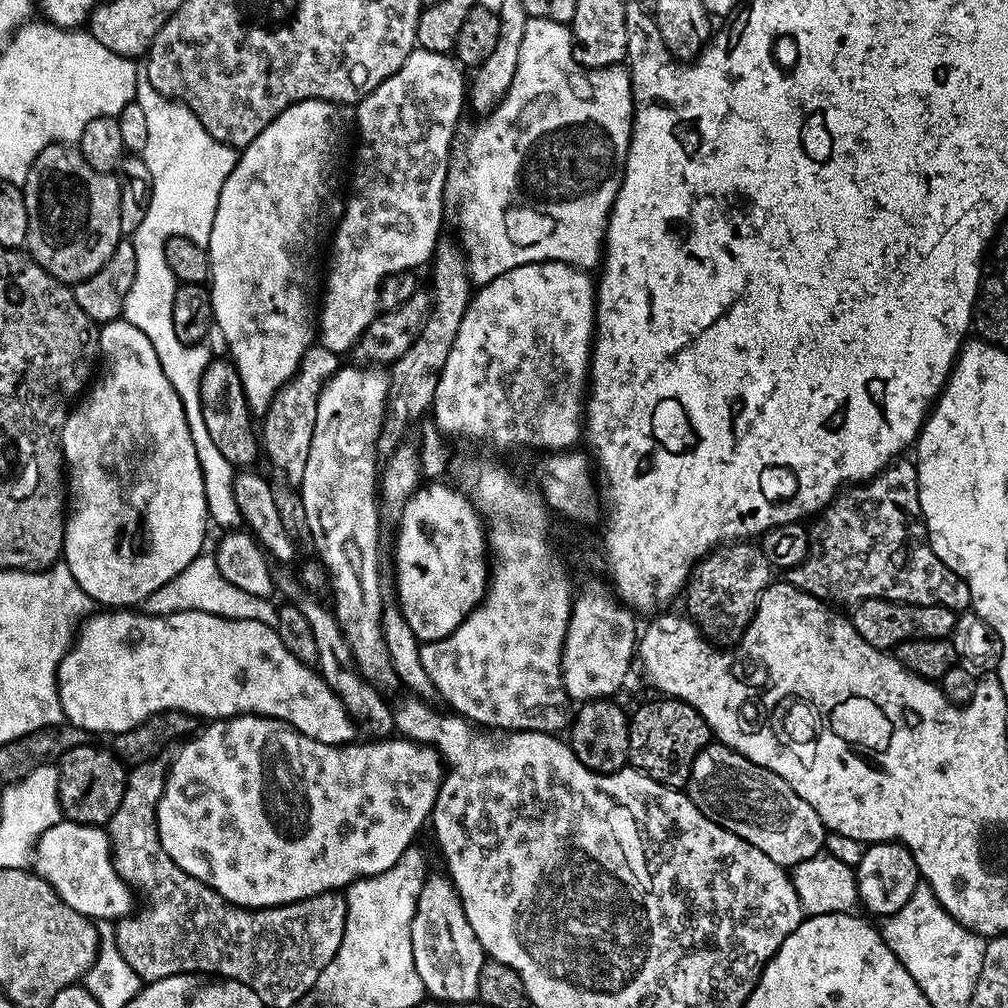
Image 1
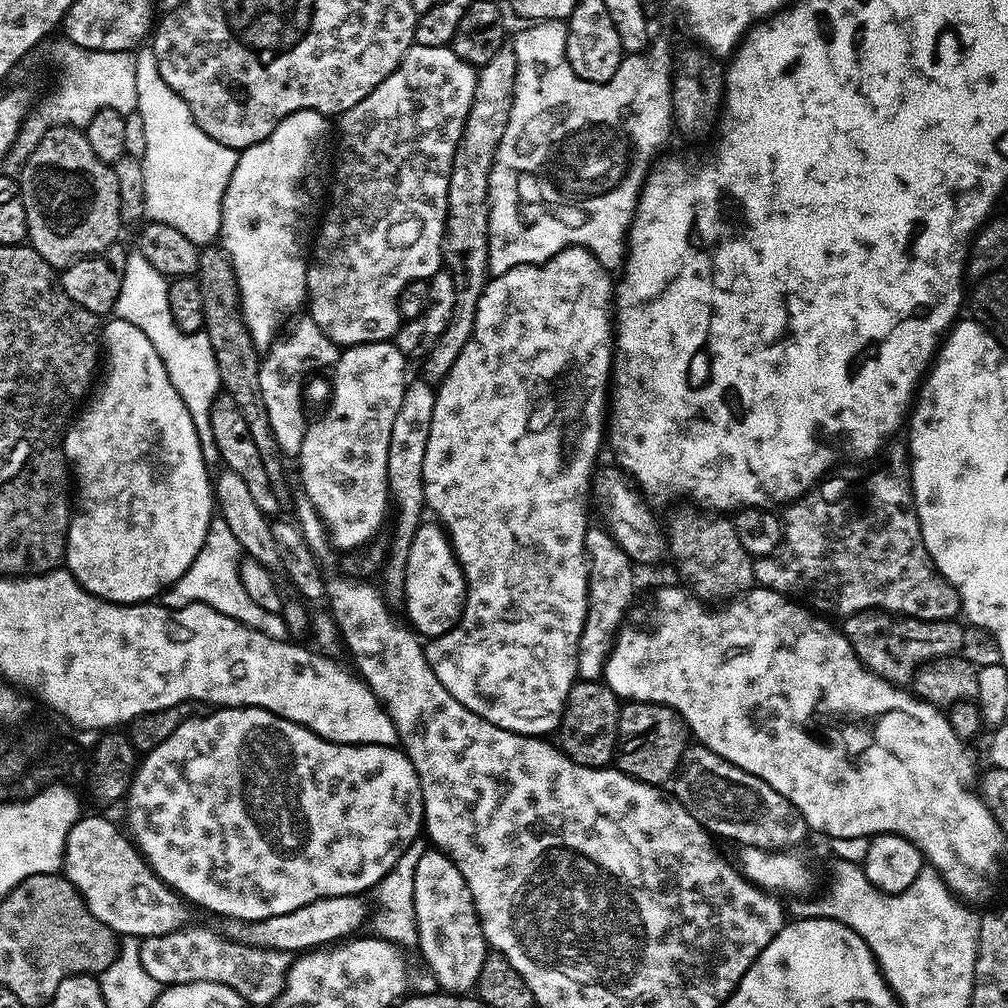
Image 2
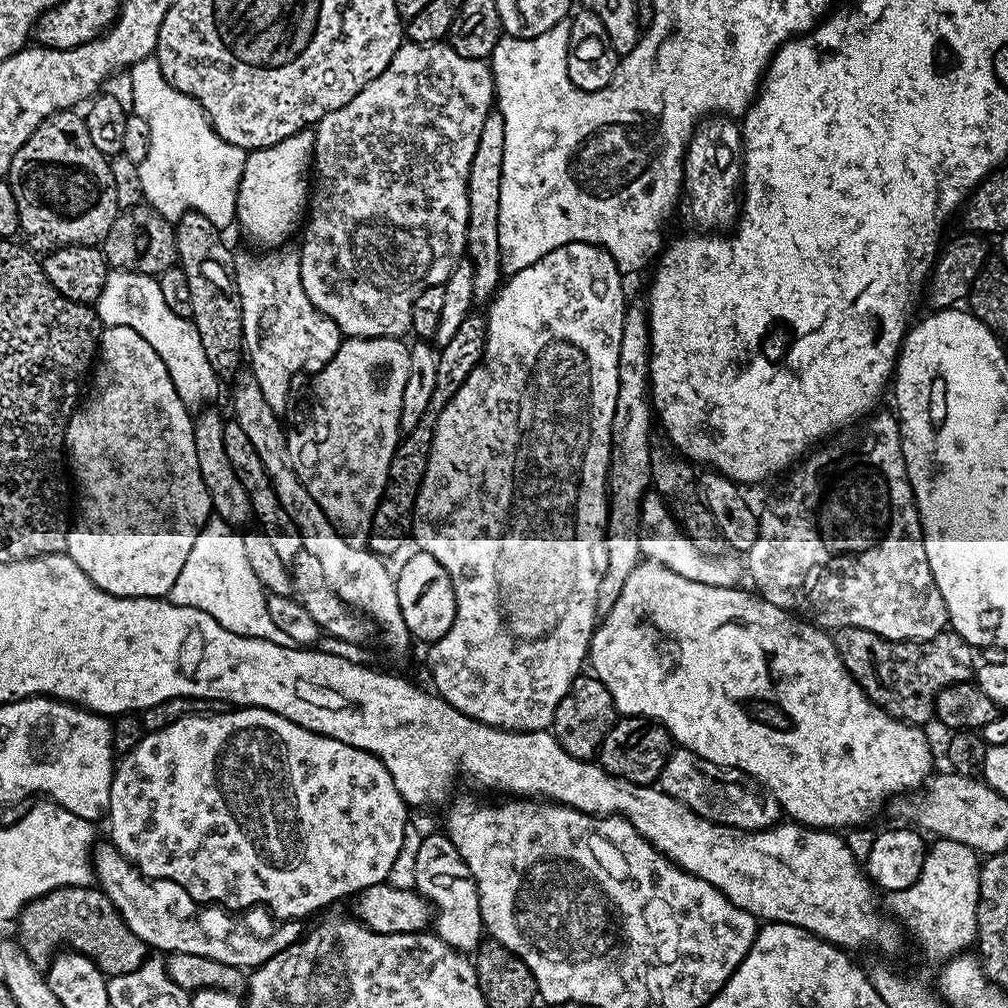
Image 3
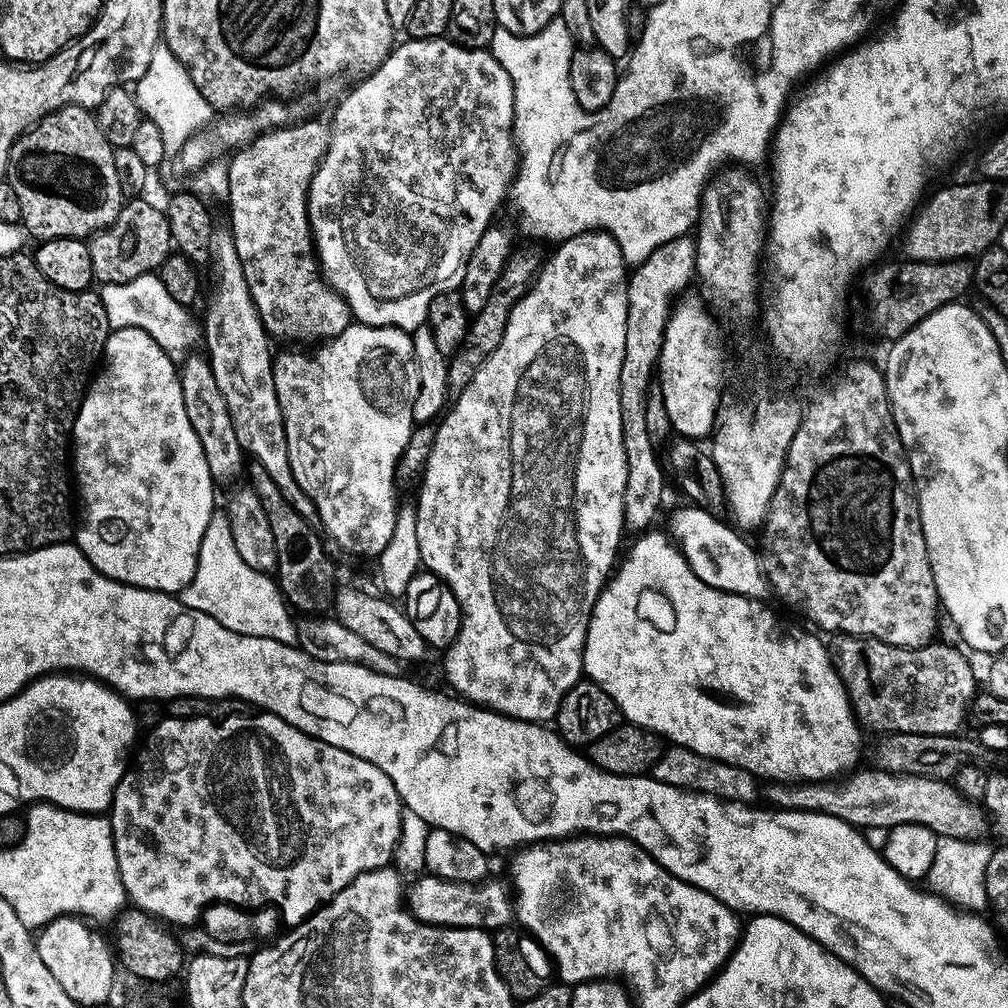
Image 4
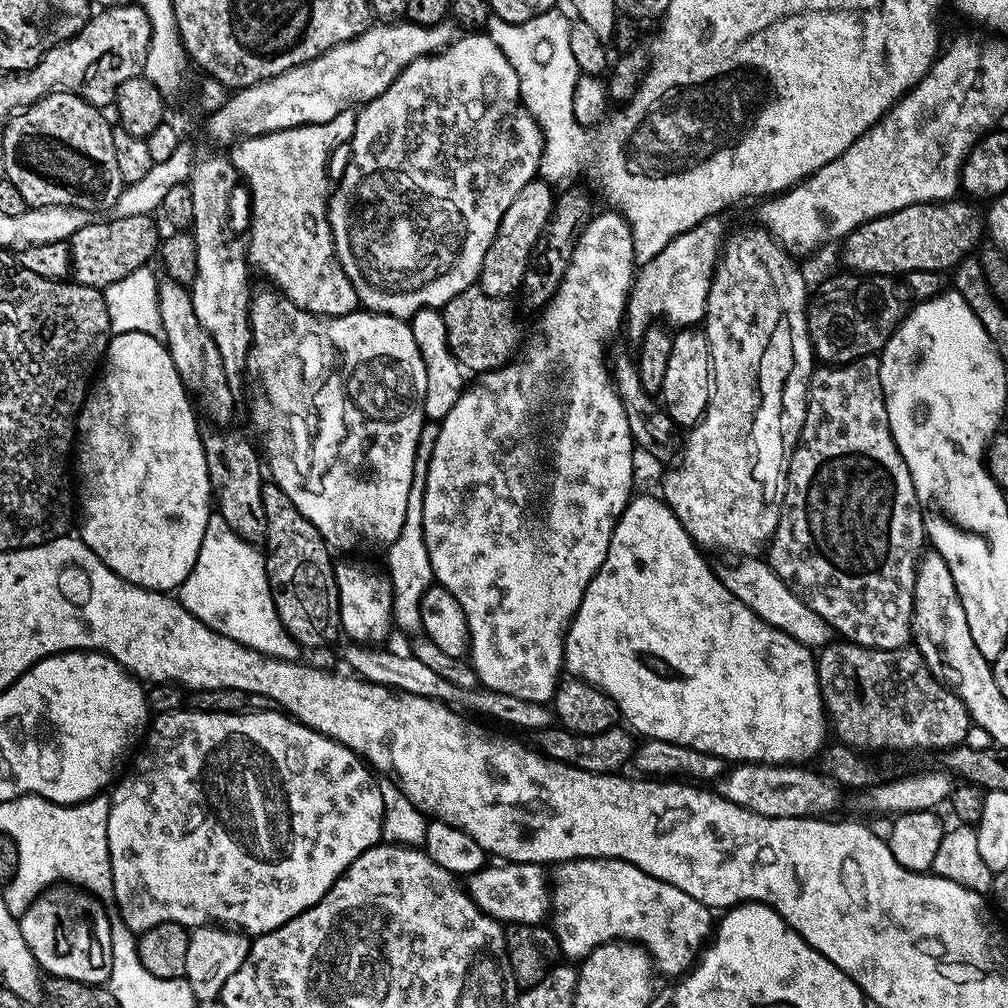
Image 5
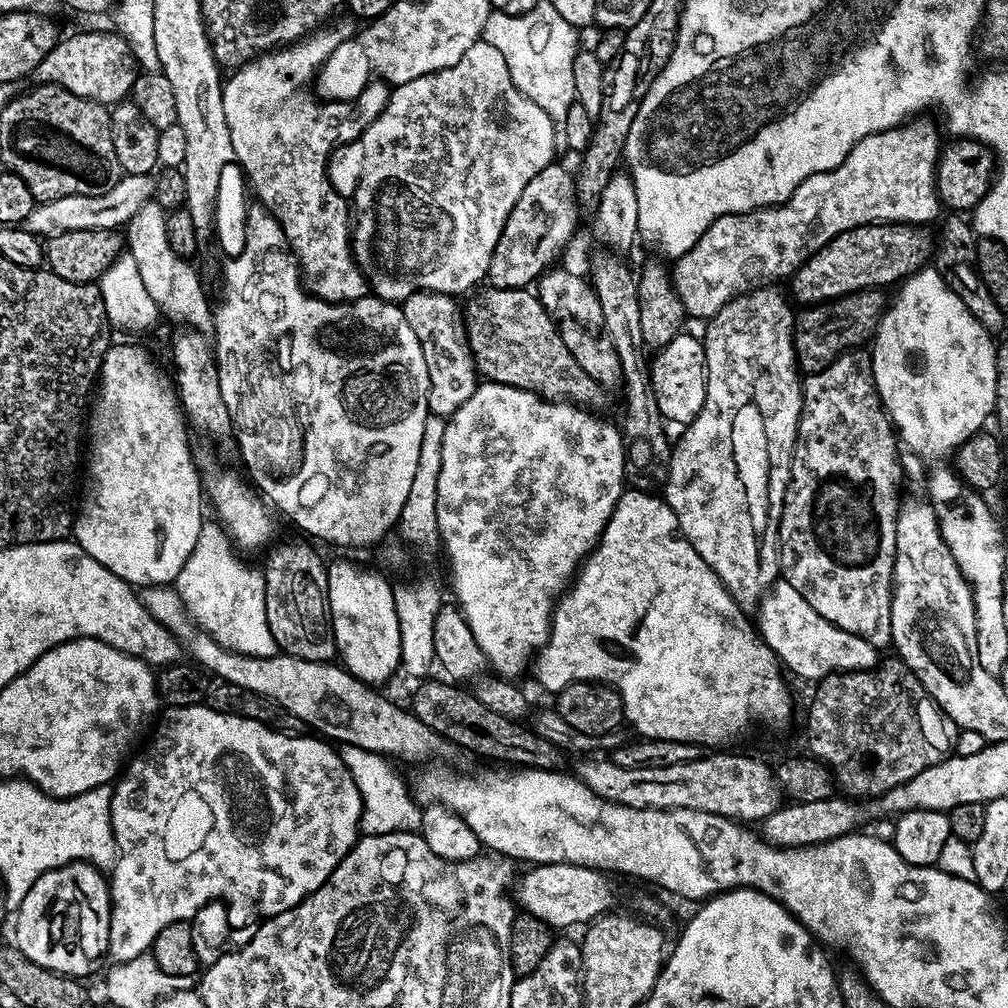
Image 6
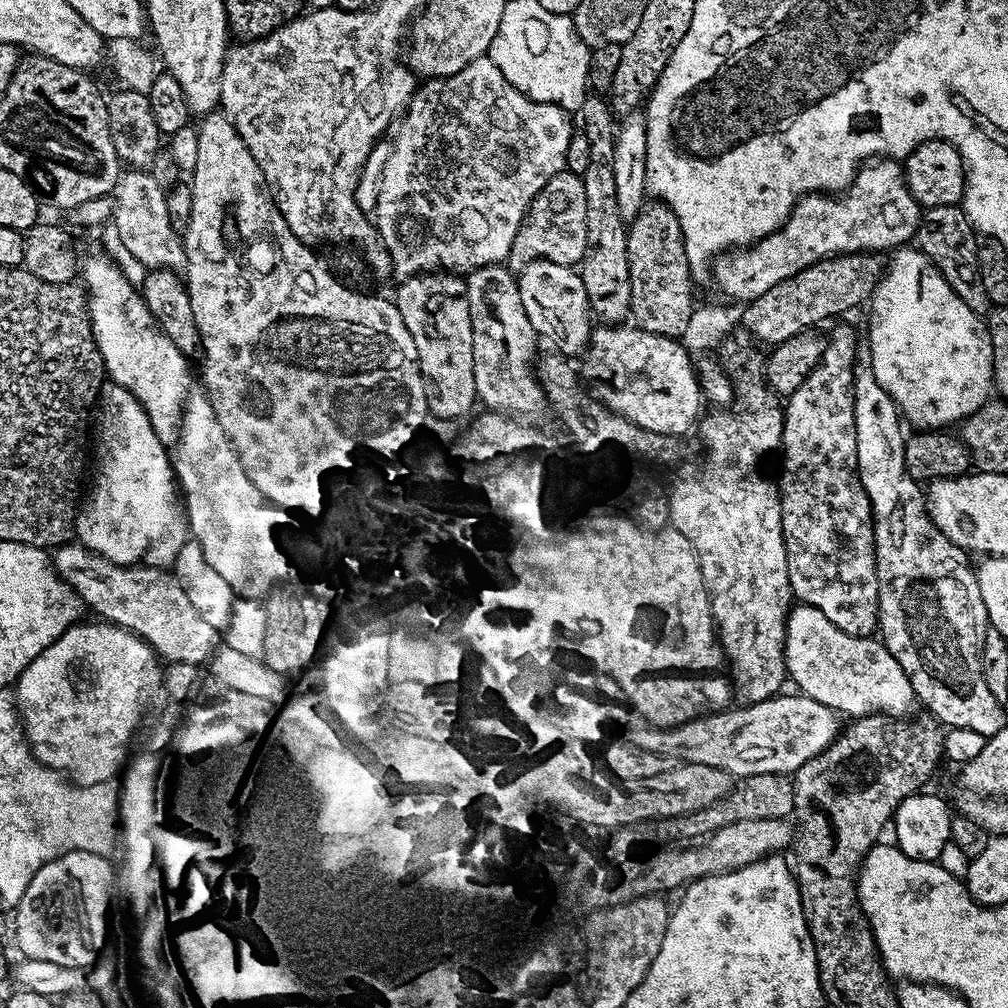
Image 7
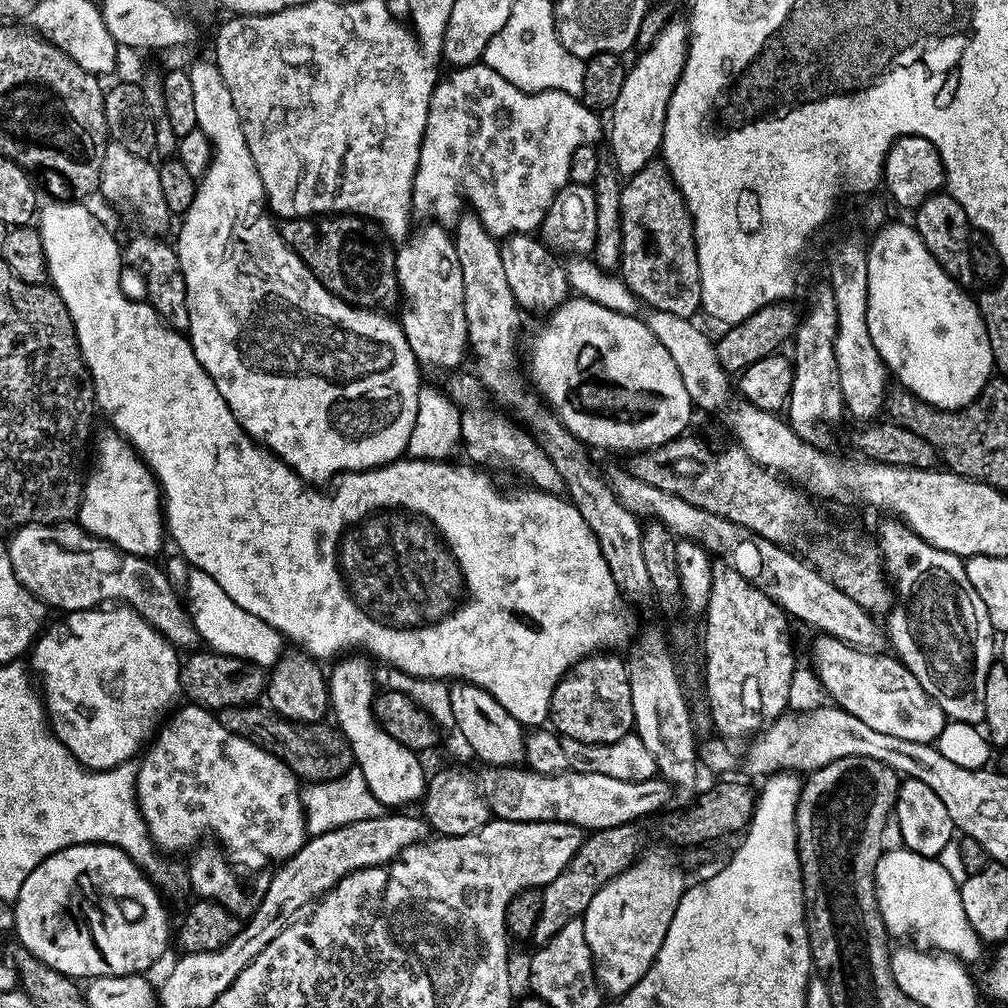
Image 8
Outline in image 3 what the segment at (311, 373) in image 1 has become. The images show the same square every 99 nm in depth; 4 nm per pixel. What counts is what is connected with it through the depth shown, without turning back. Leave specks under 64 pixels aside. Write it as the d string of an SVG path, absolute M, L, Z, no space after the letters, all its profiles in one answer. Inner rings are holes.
M281 246L275 250L265 251L265 256L255 260L252 256L237 255L234 260L234 279L237 293L241 298L242 326L244 327L243 347L246 356L252 359L250 374L255 377L266 402L277 414L284 414L288 408L288 395L292 392L292 379L299 368L308 368L311 364L323 366L338 354L342 343L340 327L331 320L322 310L310 302L306 290L302 286L300 277L300 254L291 247Z

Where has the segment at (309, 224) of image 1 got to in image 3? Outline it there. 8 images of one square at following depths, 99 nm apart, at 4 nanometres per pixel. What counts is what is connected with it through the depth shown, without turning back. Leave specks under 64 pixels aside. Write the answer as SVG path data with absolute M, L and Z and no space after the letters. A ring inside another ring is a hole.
M305 130L296 132L269 148L257 148L248 152L236 198L235 223L244 227L244 232L250 239L265 244L265 249L275 250L287 245L292 231L301 227L302 217L310 204L308 176L310 180L315 147L315 131Z

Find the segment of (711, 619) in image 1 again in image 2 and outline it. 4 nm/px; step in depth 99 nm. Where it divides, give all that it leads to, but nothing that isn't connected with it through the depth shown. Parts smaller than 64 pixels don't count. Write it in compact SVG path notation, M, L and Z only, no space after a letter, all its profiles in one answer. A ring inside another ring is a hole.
M696 506L688 507L692 508L678 509L673 514L672 521L666 524L666 548L680 567L680 576L684 579L681 580L683 587L705 602L727 602L744 595L756 584L756 566L754 557L744 549L742 542L738 542L738 530L727 515L713 514Z

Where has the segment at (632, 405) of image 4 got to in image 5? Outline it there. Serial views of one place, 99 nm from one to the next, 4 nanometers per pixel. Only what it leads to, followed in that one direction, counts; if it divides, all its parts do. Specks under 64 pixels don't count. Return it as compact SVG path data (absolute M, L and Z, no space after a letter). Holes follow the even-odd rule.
M719 215L709 216L698 226L678 234L650 262L640 264L635 273L632 290L628 294L628 306L626 309L626 332L632 342L638 342L646 330L653 327L657 322L663 322L672 330L688 330L699 325L704 319L706 310L706 298L708 297L708 282L712 279L712 273L716 271L716 262L720 258L722 245L726 240L724 224Z

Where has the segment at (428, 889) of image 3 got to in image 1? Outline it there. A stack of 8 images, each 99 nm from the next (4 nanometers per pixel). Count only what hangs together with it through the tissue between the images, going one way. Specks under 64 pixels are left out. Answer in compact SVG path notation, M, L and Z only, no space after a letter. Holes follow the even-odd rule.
M432 874L425 879L412 919L412 949L418 978L422 978L422 986L431 999L448 1000L453 1006L477 999L478 974L486 953L466 918L464 902L447 875Z

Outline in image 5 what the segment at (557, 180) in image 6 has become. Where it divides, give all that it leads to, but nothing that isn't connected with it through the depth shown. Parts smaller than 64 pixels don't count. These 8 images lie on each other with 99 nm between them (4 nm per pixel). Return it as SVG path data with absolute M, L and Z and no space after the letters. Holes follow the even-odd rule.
M537 178L527 183L518 192L517 197L510 202L502 216L496 236L491 240L487 248L486 256L483 258L482 268L478 279L478 287L488 297L507 299L512 292L521 287L524 281L526 266L529 262L530 250L534 242L544 232L545 226L551 218L555 207L555 195L551 185Z

